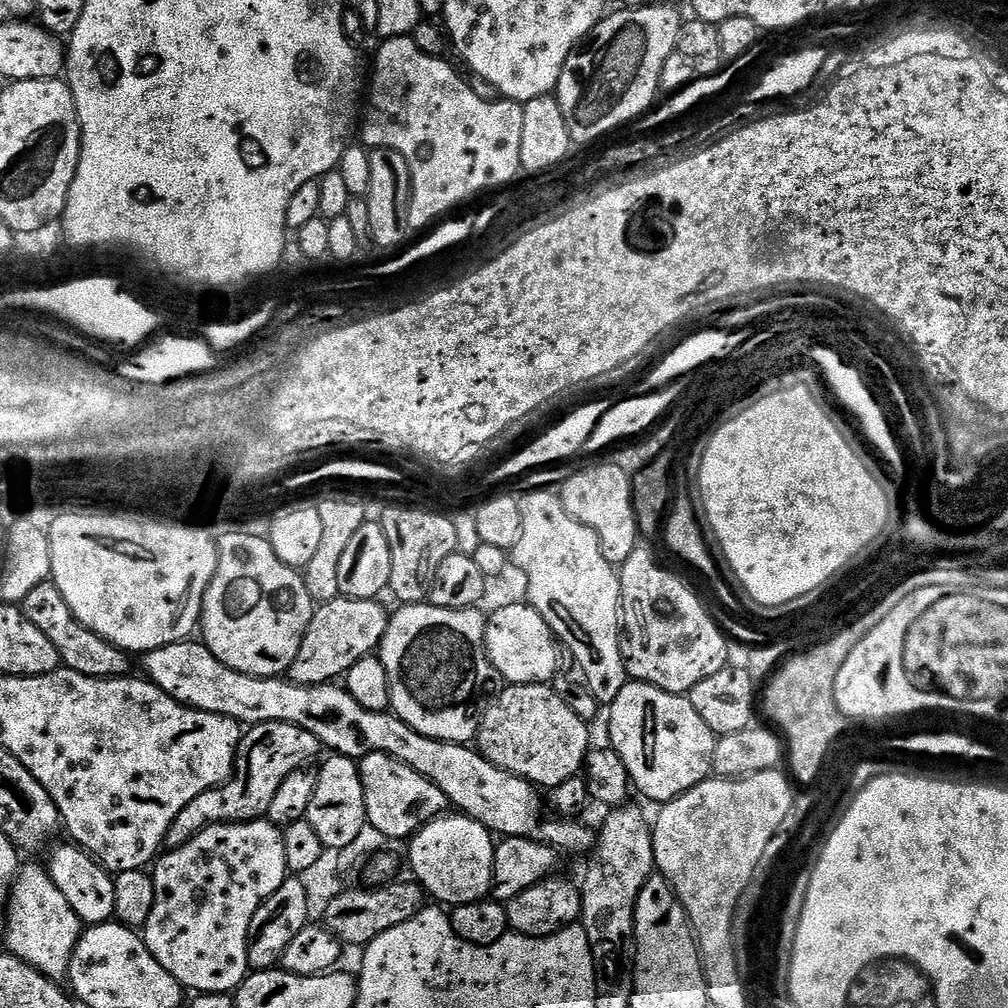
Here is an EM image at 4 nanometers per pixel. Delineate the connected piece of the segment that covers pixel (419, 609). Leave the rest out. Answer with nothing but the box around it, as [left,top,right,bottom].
[378,602,498,745]

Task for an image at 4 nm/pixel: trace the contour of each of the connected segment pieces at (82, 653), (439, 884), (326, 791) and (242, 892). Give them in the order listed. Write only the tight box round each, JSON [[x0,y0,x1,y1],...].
[[22,579,129,680],[408,814,496,906],[306,754,368,850],[142,818,290,994]]

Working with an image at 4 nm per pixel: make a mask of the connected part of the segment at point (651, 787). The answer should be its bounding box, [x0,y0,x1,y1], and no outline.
[607,682,716,806]

